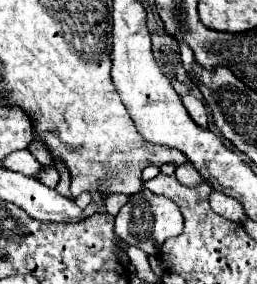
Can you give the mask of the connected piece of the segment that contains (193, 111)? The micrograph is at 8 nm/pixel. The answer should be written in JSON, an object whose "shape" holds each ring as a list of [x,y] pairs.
{"shape":[[[185,95],[185,97],[183,97],[183,105],[185,105],[187,113],[191,115],[191,119],[193,119],[199,127],[207,127],[209,117],[207,117],[207,111],[205,111],[205,107],[203,107],[203,103],[201,103],[199,99],[195,99],[195,97],[191,97],[191,95]]]}

